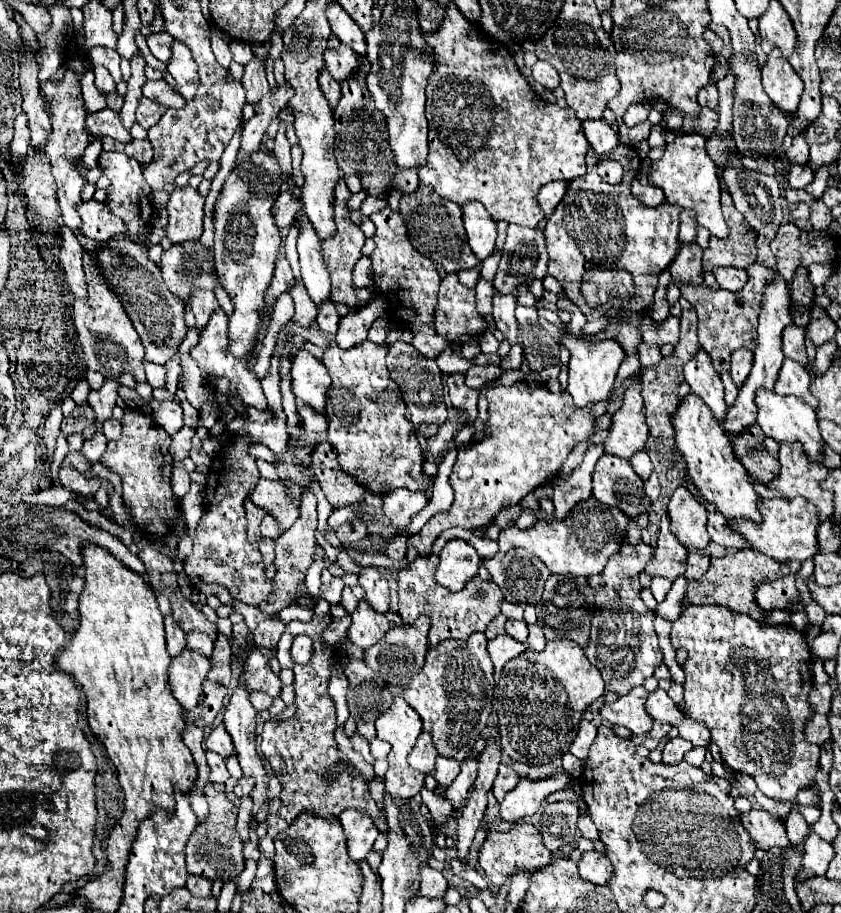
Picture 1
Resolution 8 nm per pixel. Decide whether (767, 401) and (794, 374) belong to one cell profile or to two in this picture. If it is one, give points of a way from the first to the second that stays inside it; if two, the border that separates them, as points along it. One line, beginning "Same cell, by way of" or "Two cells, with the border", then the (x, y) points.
Two cells, with the border (773, 391), (776, 394), (797, 396), (802, 402), (809, 404), (815, 409)

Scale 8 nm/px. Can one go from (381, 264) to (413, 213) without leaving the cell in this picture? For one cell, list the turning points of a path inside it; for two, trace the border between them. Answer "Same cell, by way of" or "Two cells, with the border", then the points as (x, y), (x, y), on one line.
Two cells, with the border (399, 213), (403, 216), (408, 238), (412, 246), (420, 254), (434, 261), (436, 266)

